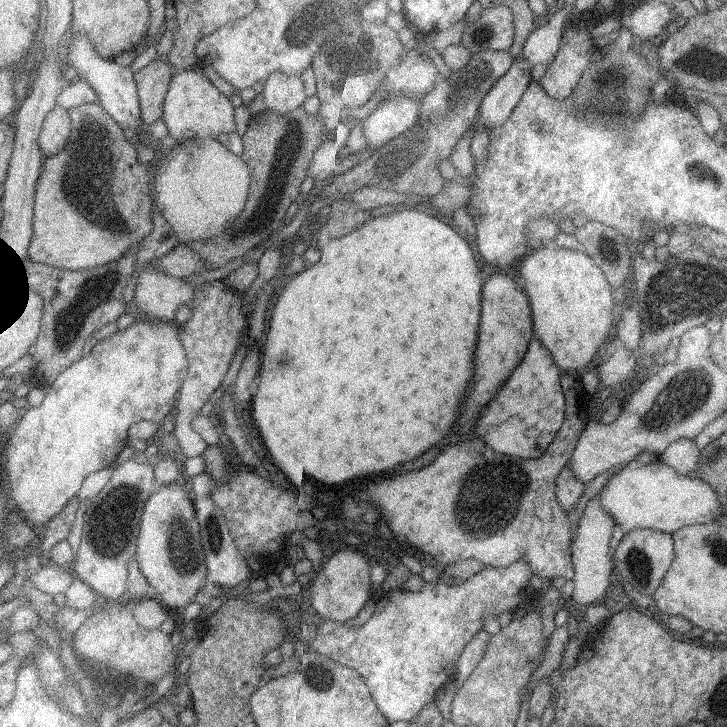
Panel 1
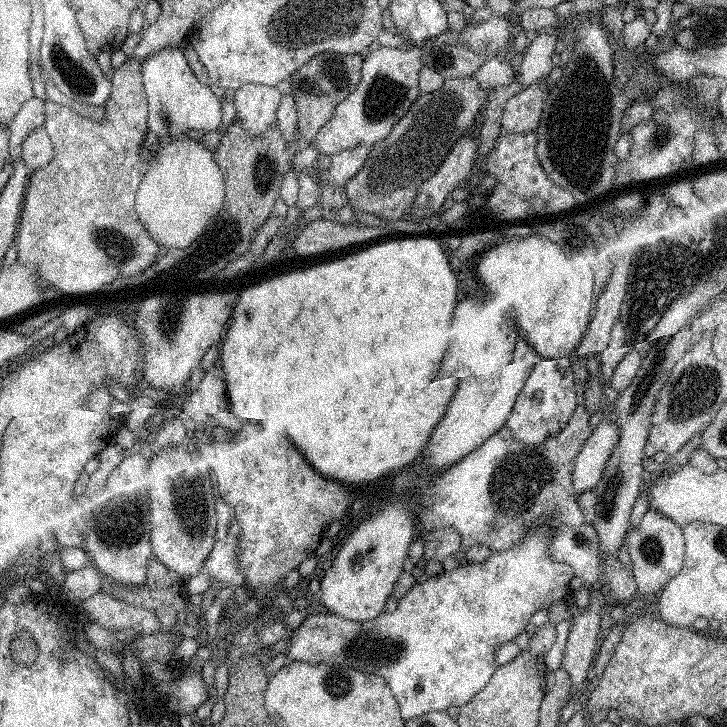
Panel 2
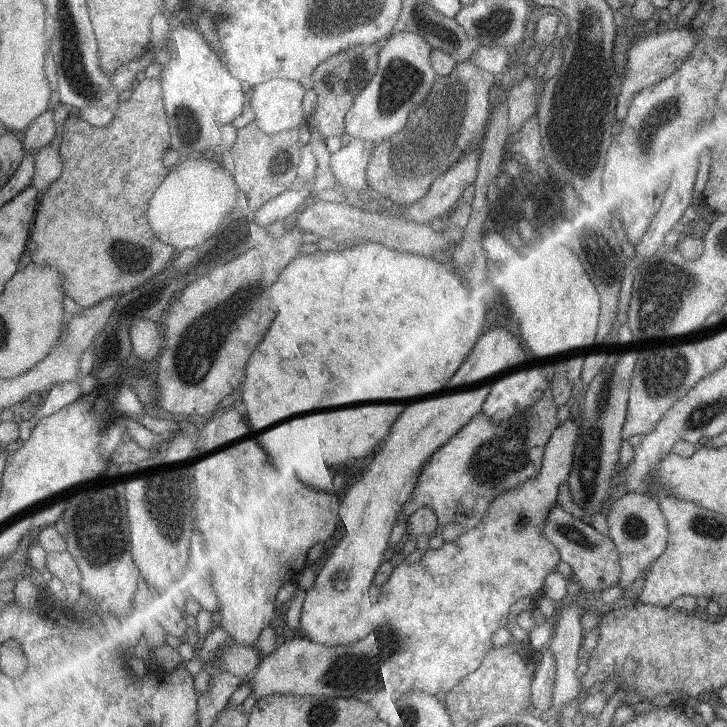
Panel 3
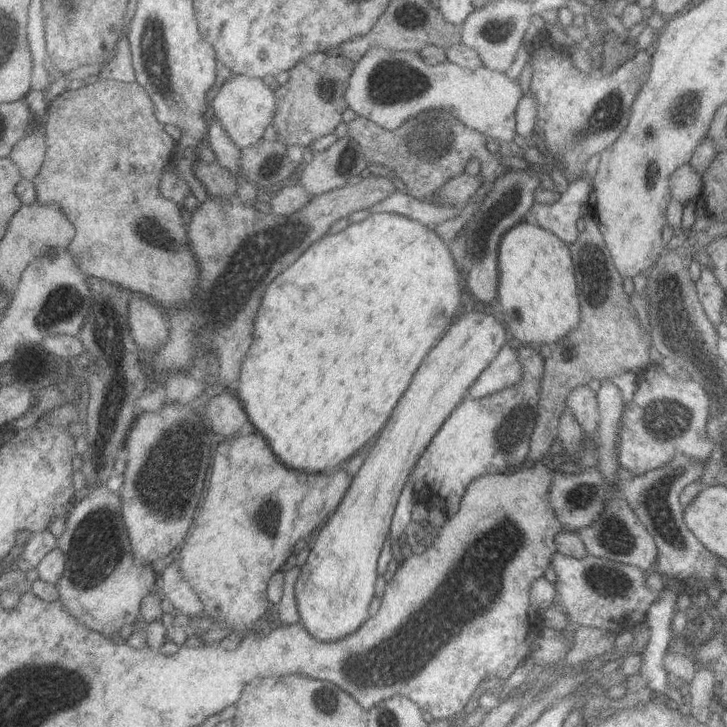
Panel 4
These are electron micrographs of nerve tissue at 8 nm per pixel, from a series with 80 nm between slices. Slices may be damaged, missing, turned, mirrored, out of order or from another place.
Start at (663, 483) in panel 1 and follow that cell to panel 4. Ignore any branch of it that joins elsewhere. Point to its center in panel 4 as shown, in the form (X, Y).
(720, 518)

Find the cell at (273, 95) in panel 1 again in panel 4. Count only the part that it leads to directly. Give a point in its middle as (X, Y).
(244, 106)

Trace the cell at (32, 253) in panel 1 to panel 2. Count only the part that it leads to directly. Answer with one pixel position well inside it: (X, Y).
(79, 226)

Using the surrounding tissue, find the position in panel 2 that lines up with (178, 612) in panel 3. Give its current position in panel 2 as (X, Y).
(189, 598)

